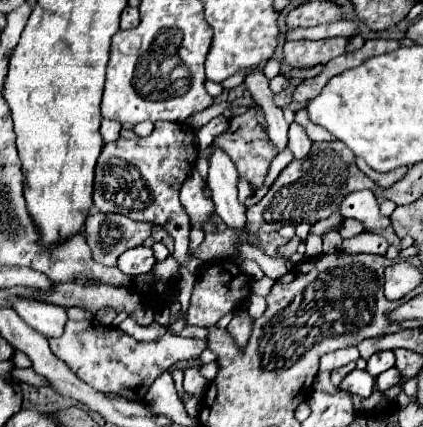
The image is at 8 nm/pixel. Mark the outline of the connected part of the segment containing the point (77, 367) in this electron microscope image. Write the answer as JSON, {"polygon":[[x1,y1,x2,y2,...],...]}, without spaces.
{"polygon":[[90,319,68,321,64,333,48,341,52,353,62,359,78,379,106,395,114,393,132,401,144,401,148,387,158,375,168,371,178,361,194,361,208,347,206,339,184,339,170,333,158,341,136,341,118,327,98,325,98,321]]}

